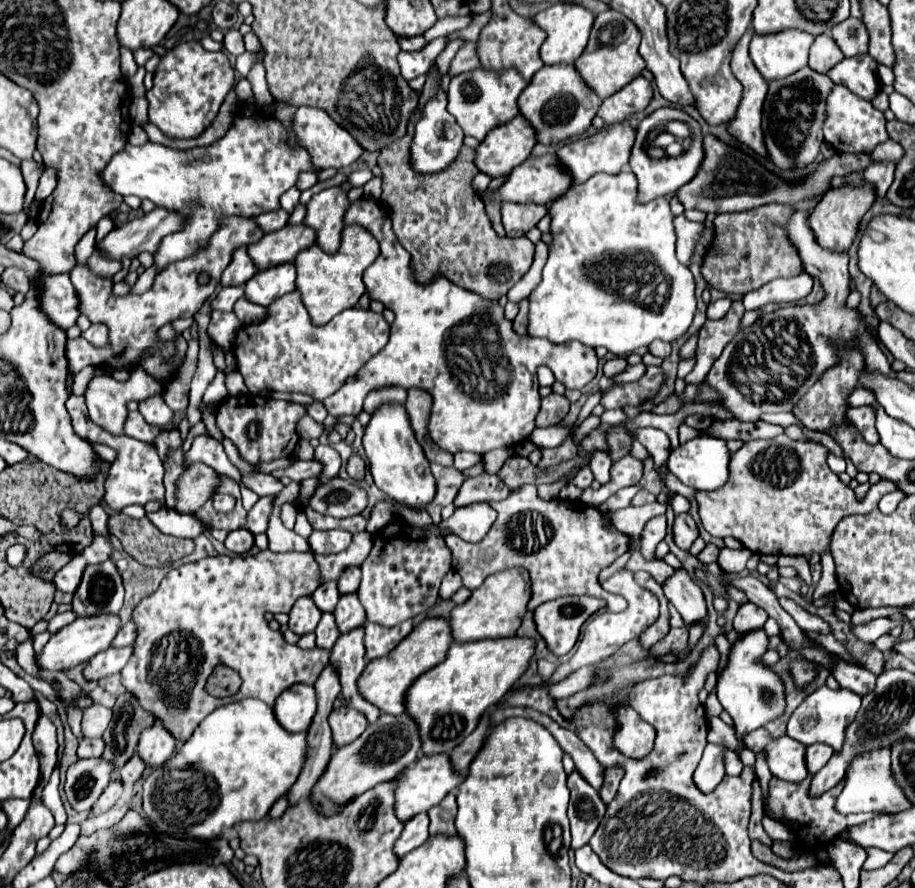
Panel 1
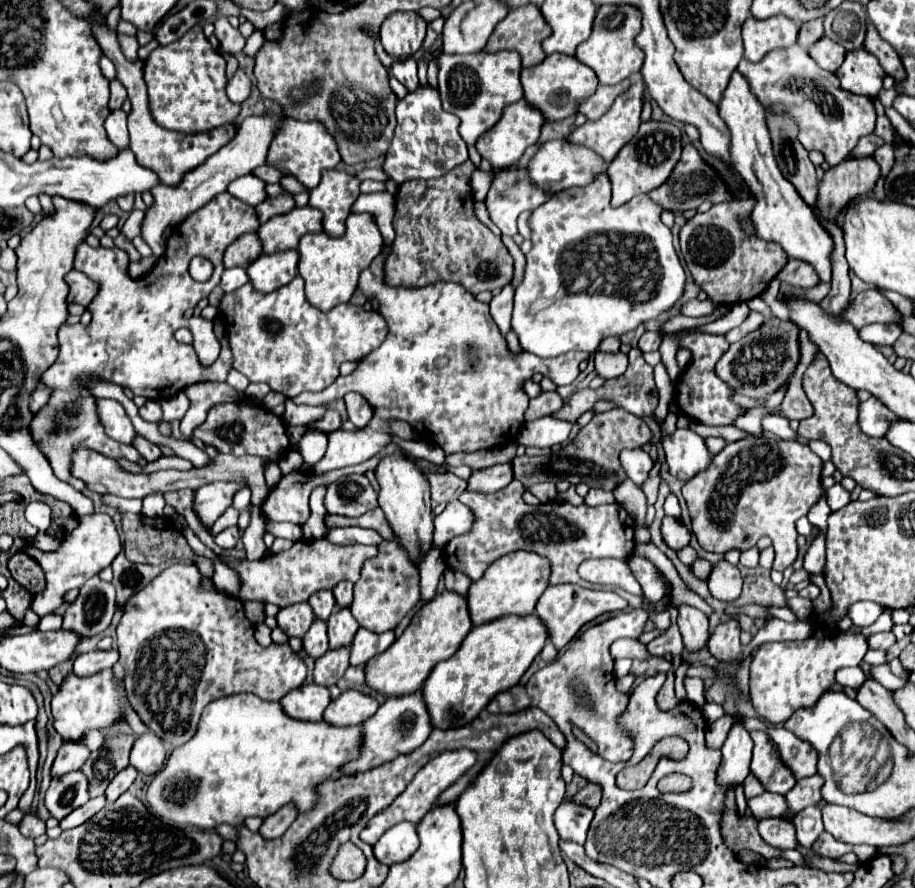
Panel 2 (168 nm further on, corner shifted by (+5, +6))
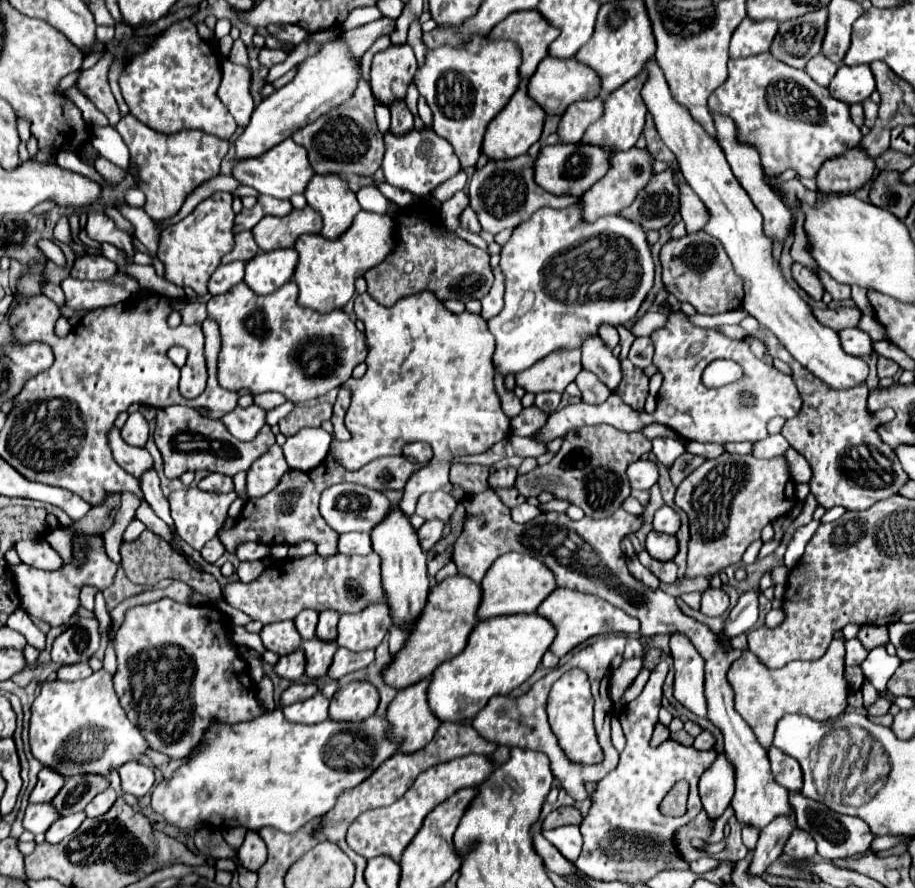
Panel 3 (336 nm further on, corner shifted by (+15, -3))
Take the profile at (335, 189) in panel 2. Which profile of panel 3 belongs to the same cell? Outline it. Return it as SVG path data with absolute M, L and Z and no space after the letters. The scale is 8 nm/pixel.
M316 174L308 182L304 196L308 206L320 212L324 220L320 234L328 240L336 240L362 210L348 184L340 176L332 174Z

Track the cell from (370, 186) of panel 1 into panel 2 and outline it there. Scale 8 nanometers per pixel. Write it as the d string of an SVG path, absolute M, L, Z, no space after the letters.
M384 191L384 193L370 193L370 195L360 195L352 207L354 213L364 213L368 211L370 215L376 217L376 223L380 227L380 233L384 237L384 247L390 247L394 241L394 229L392 229L392 215L394 215L394 197Z

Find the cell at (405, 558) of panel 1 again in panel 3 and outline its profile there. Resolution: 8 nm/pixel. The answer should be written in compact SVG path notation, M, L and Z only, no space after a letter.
M386 600L370 602L358 614L342 614L338 624L338 644L352 652L376 648L392 626L392 614Z

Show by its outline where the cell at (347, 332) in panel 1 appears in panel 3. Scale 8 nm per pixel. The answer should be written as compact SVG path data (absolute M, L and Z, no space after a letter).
M244 282L230 288L226 294L212 296L208 300L208 318L216 320L222 334L222 350L218 356L218 382L226 390L246 388L254 396L262 392L280 392L290 402L306 402L324 396L332 388L344 384L356 364L364 362L368 356L368 344L364 332L348 318L344 310L334 310L328 314L302 308L296 302L296 284L286 282L282 288L268 296L256 296Z

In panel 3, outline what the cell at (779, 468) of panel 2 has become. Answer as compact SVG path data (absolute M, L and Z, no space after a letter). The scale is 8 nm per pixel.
M722 454L714 460L706 460L696 468L676 490L676 506L688 514L690 522L690 542L688 542L688 578L696 576L714 576L730 564L738 564L744 550L750 542L760 538L760 532L766 524L790 514L796 506L796 490L790 464L786 456L774 456L770 460L754 458L752 454Z

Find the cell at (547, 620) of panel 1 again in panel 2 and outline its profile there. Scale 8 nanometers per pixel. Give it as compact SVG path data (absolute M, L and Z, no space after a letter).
M554 585L554 587L548 587L542 593L542 597L538 599L536 613L544 621L544 625L548 627L550 641L554 643L554 647L562 649L564 645L568 645L574 639L574 635L580 631L582 625L594 621L596 617L600 617L604 613L622 611L626 607L628 607L628 601L622 599L620 595L612 593L612 591L586 589L586 587L580 587L580 585Z

